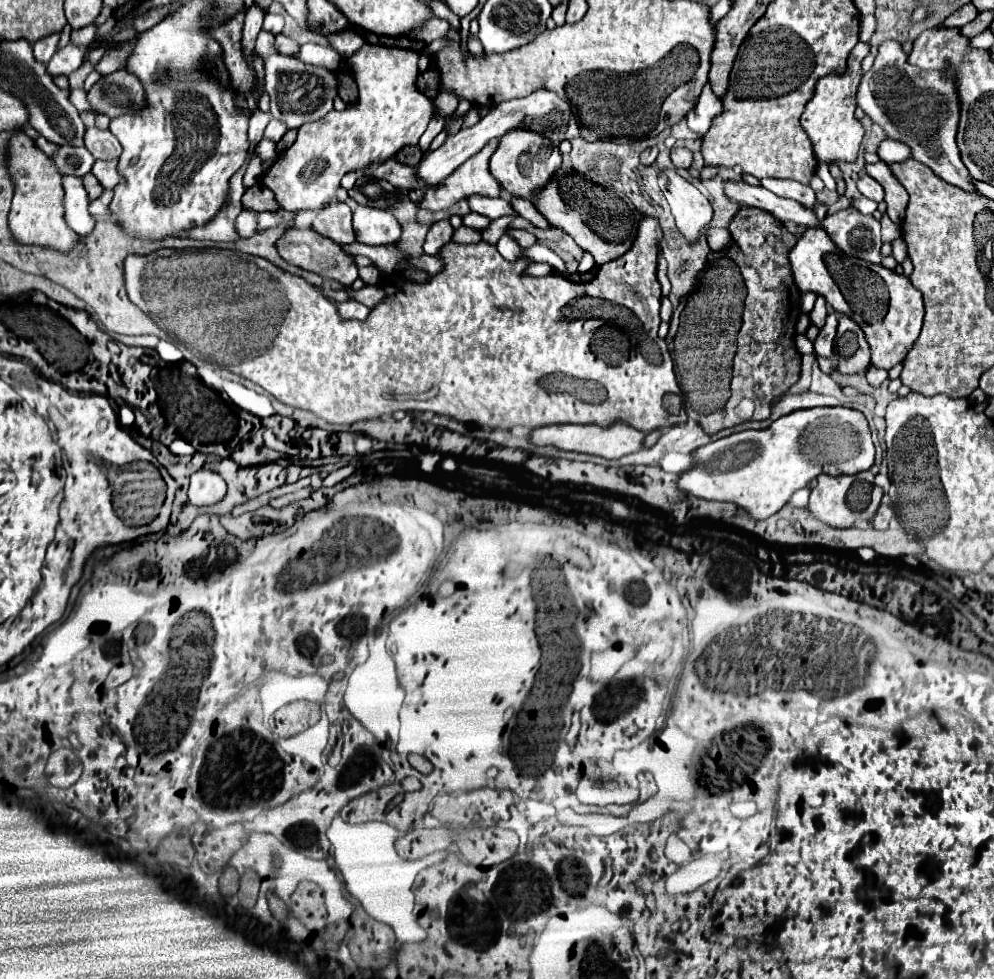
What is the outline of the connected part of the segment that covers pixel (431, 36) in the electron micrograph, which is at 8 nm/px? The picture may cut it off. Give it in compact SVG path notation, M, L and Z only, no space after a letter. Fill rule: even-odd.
M432 17L432 23L428 23L428 31L424 31L424 39L426 43L434 41L434 39L440 39L440 37L446 37L450 29L450 23L444 21L444 19L438 19L438 17Z

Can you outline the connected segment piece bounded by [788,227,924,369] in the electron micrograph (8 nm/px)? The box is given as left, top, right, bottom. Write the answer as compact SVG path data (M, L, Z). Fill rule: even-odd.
M822 227L806 229L788 253L788 259L794 283L800 291L814 291L816 295L822 295L834 311L852 317L862 327L872 351L870 363L874 367L892 369L896 363L904 361L920 333L924 317L922 293L906 275L898 275L884 265L844 255Z

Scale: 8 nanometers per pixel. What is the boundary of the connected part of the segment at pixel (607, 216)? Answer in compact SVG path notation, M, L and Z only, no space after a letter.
M578 173L552 177L542 189L534 193L534 201L534 207L544 215L550 227L568 233L584 251L592 253L596 265L618 259L630 249L638 221L642 217L630 199L624 199L616 191L588 181Z

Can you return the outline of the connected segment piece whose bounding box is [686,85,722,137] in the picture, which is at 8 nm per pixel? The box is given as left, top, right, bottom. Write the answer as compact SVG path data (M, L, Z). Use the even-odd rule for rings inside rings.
M706 85L696 107L686 115L690 131L694 131L698 137L704 137L708 133L714 117L720 113L722 113L722 101L716 99L716 95L712 95L710 85Z

